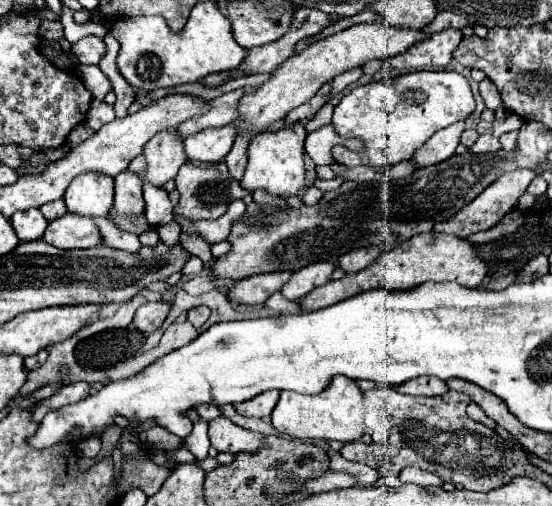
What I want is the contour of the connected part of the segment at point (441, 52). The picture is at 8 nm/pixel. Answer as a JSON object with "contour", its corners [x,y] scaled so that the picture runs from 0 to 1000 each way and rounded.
{"contour":[[[824,55],[788,63],[774,75],[774,83],[763,83],[759,91],[748,91],[745,99],[737,99],[737,107],[723,107],[708,115],[705,130],[750,138],[777,138],[784,132],[810,130],[835,75],[839,75],[835,59],[824,59]]]}

